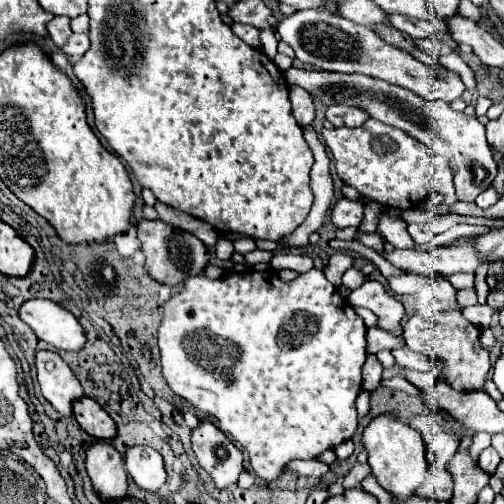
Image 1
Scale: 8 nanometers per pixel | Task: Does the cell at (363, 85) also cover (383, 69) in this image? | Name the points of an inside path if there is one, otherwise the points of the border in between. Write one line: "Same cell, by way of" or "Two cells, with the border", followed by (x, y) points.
Two cells, with the border (327, 71), (369, 75), (370, 77), (382, 79), (382, 81), (390, 82), (392, 85), (405, 87), (415, 93)

